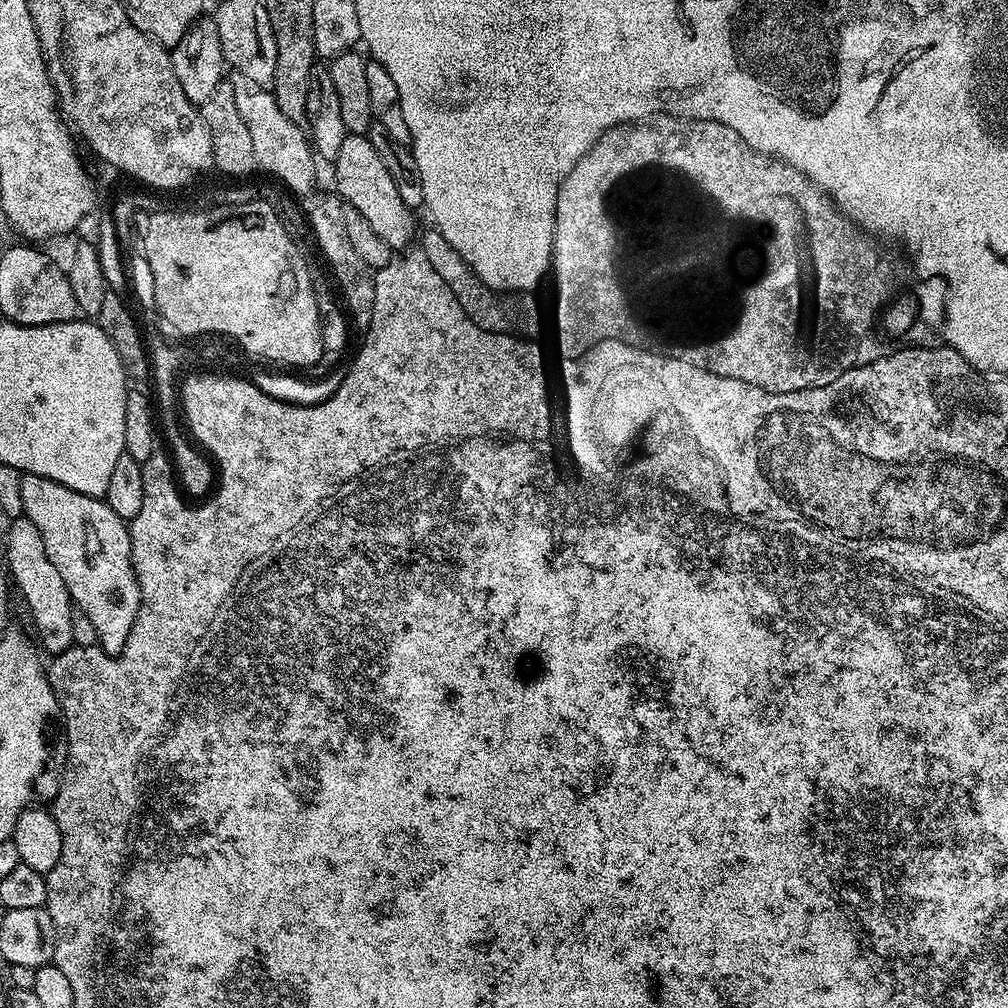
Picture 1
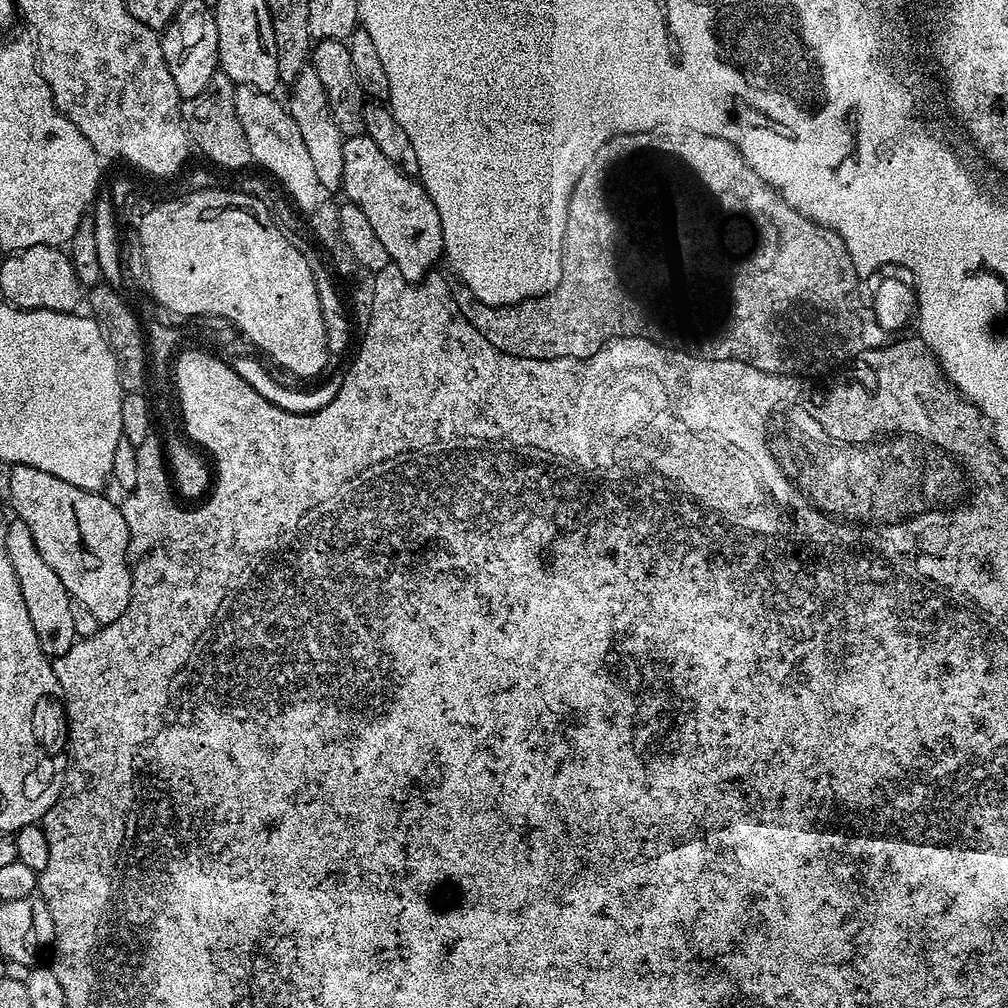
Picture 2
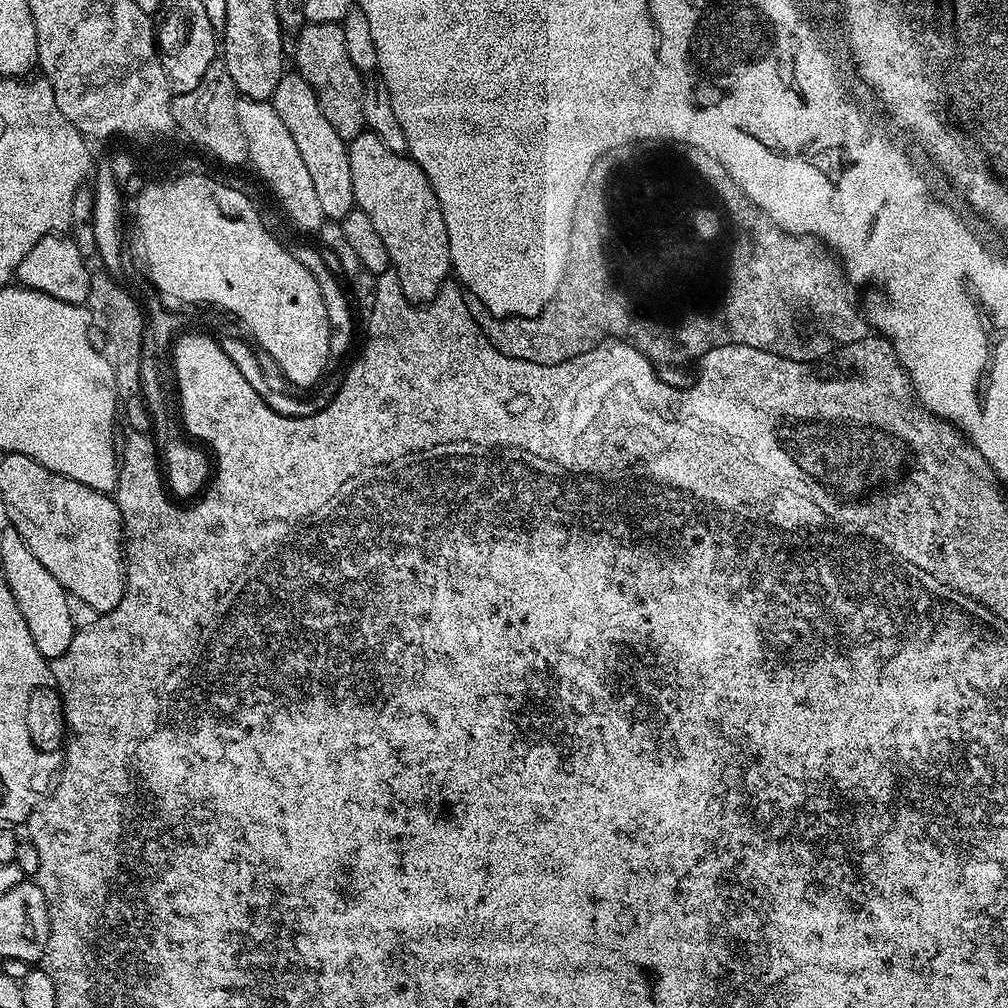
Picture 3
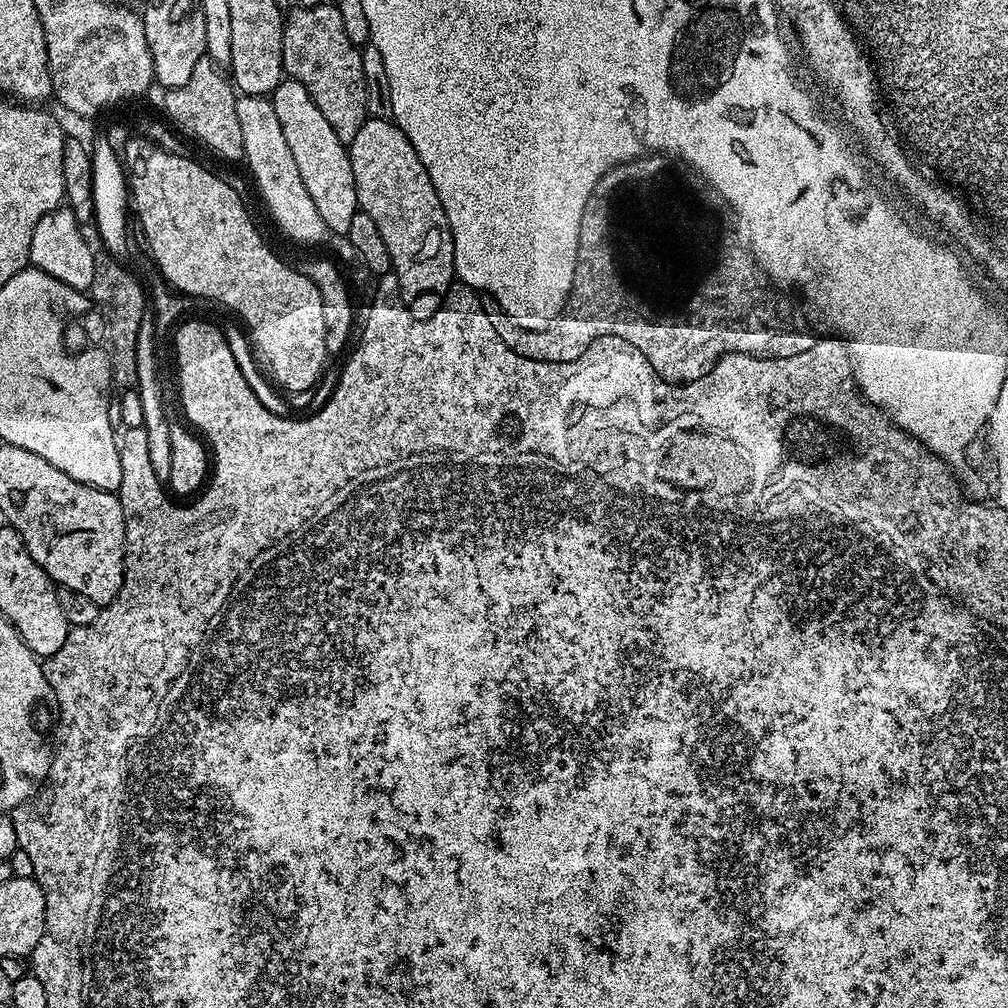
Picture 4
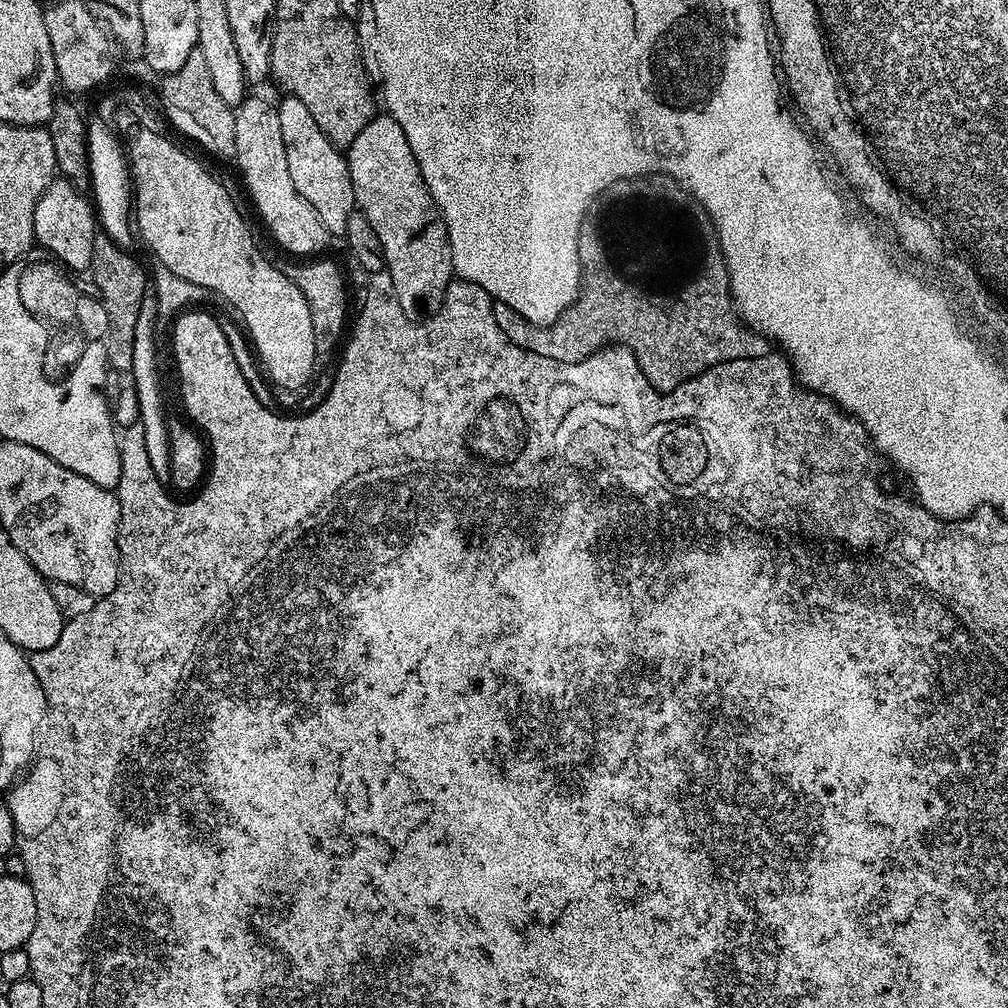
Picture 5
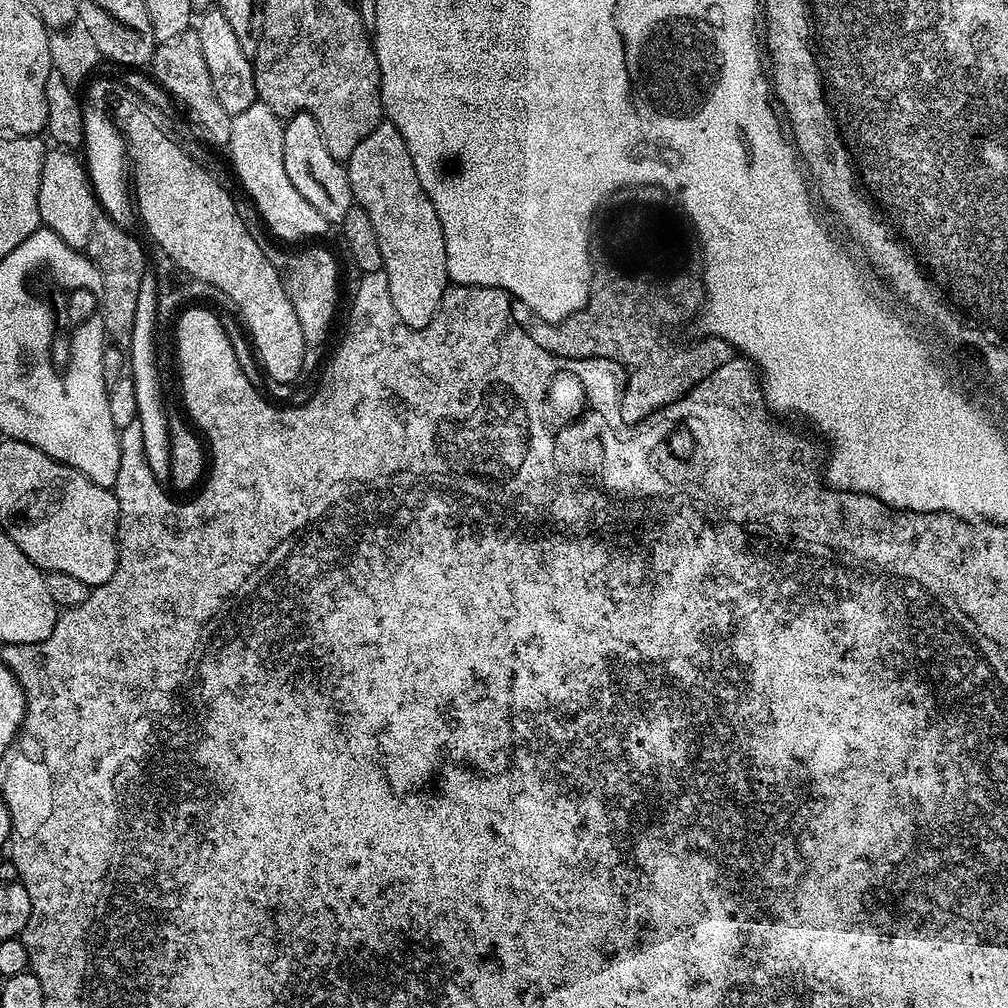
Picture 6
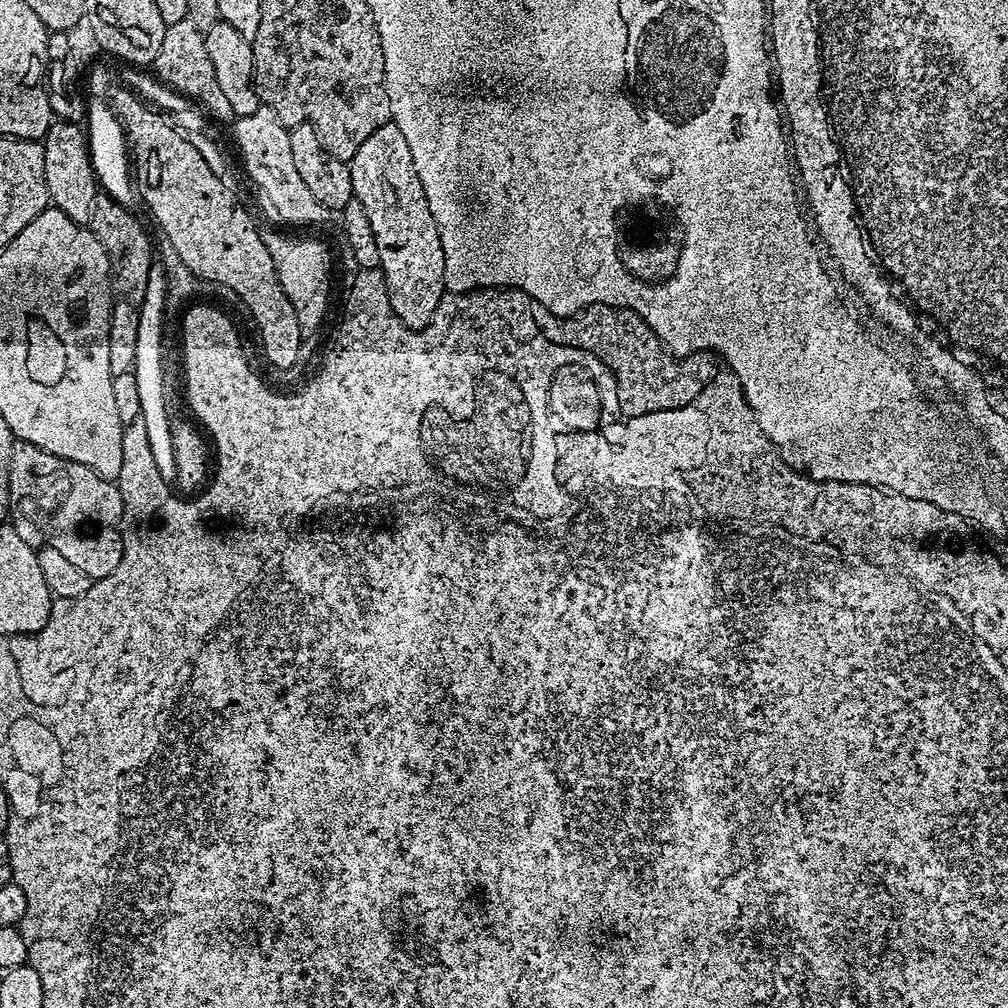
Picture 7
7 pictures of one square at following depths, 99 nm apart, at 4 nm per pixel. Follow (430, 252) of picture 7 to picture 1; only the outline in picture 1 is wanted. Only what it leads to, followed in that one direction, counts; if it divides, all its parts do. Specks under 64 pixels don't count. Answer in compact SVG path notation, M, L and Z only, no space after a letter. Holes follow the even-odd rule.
M345 135L338 158L334 162L336 168L335 191L345 204L354 206L363 218L370 222L371 229L389 244L393 250L404 250L413 243L412 235L416 232L416 220L413 209L402 202L398 194L398 186L394 186L394 178L378 156L378 151L371 145L369 137Z

